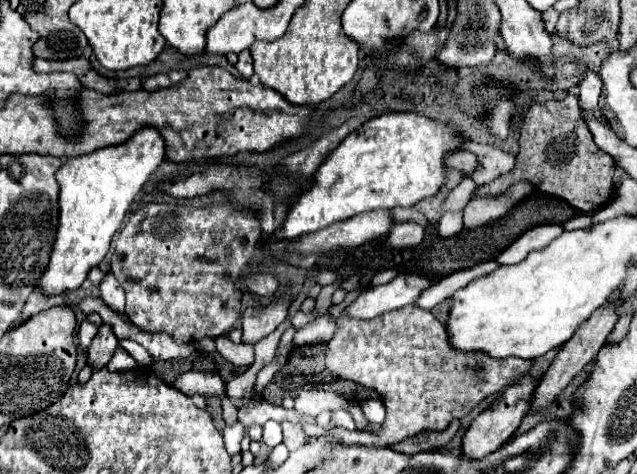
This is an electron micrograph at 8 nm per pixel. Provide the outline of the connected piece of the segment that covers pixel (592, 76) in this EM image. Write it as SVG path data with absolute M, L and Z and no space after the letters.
M585 71L585 73L583 73L583 79L581 79L579 87L577 87L577 93L579 93L579 99L581 99L581 103L583 103L585 109L593 111L593 115L597 115L597 117L601 117L601 119L605 117L605 115L601 113L599 105L597 105L599 93L601 93L601 79L599 79L597 73Z

